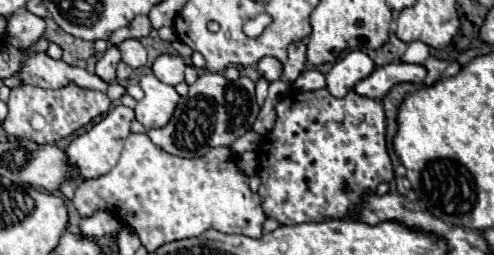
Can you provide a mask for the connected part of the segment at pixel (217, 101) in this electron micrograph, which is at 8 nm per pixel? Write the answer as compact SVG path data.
M205 72L189 86L189 94L177 104L175 114L163 128L153 128L147 132L151 142L167 154L181 158L197 158L207 154L217 146L231 146L237 138L249 132L259 116L259 106L255 102L255 84L241 76L235 82L225 80L221 74Z

